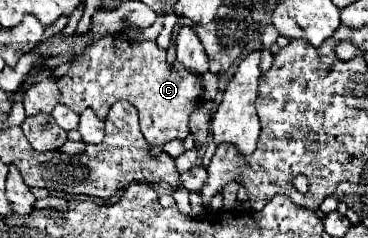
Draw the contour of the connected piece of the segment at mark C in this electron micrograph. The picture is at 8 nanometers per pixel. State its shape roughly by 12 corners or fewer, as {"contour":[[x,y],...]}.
{"contour":[[154,41],[88,45],[62,103],[102,119],[118,99],[150,145],[186,139],[200,75]]}

